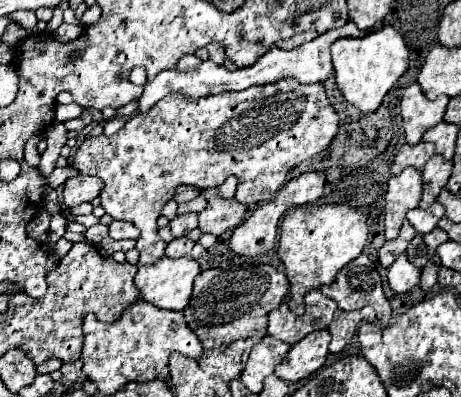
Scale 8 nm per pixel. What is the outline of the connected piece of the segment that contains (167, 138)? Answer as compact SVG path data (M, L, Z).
M282 78L264 86L250 86L240 92L222 92L204 98L188 98L182 94L160 100L150 112L136 114L126 126L112 136L96 136L84 140L74 154L74 166L88 176L104 180L104 192L100 194L102 208L116 220L128 220L140 228L140 240L136 248L140 252L140 266L154 264L164 256L166 242L158 236L156 220L162 216L162 208L172 200L180 184L210 188L222 184L228 176L238 178L235 199L242 204L268 202L284 186L286 174L300 162L314 158L328 150L340 128L340 116L332 108L322 82L300 84L294 78Z

